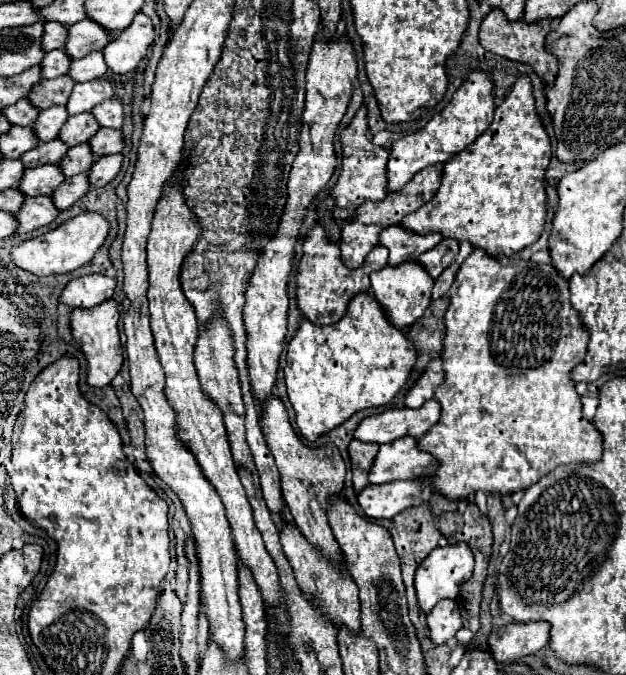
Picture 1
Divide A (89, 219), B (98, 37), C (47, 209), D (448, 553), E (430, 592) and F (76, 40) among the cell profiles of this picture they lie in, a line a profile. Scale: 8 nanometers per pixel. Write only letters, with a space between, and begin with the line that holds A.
A
B F
C
D E

